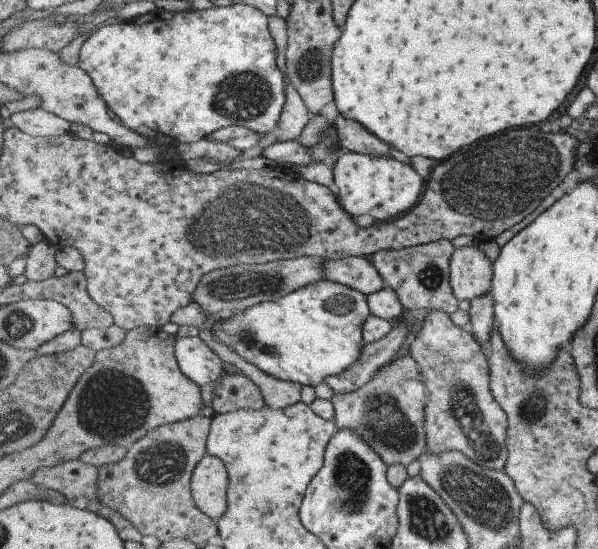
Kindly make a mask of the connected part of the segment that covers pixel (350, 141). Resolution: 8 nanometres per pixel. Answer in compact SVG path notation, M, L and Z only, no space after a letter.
M340 114L335 117L335 121L336 135L345 150L364 153L370 157L392 157L390 145L384 143L382 139L378 139L374 133L368 131L358 121Z

